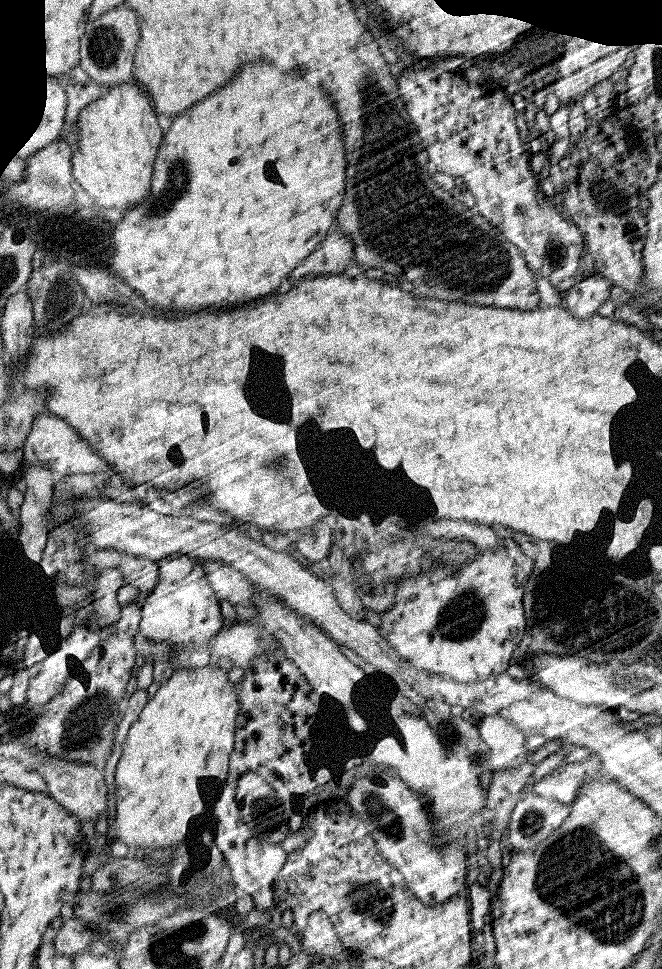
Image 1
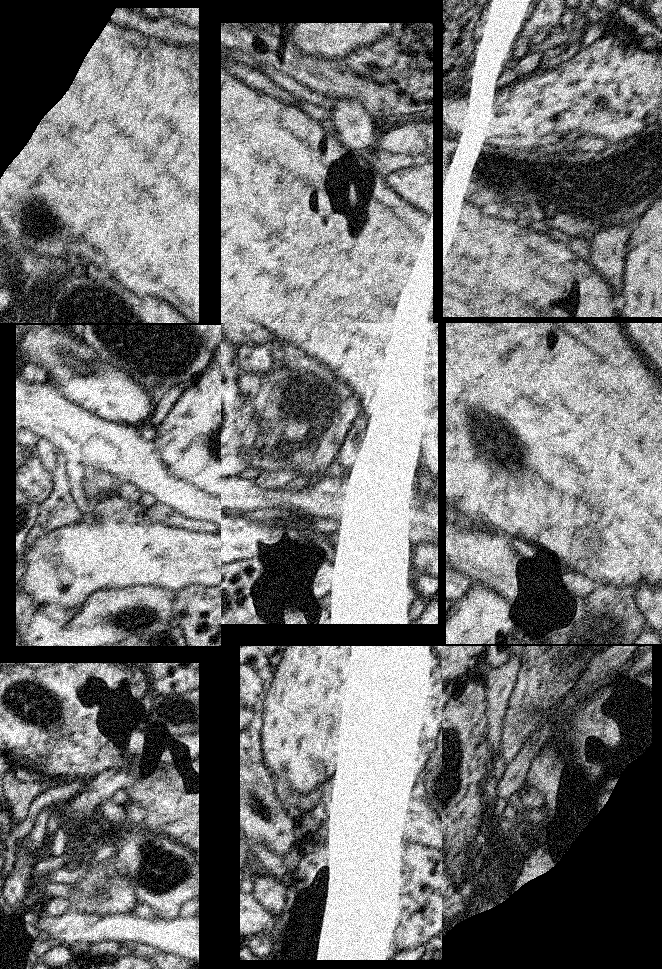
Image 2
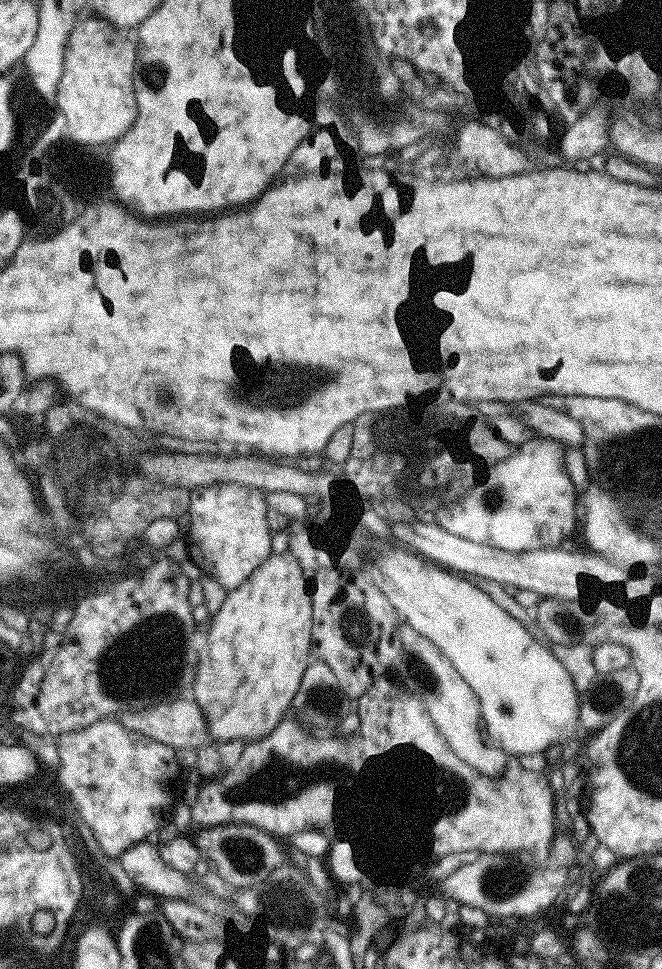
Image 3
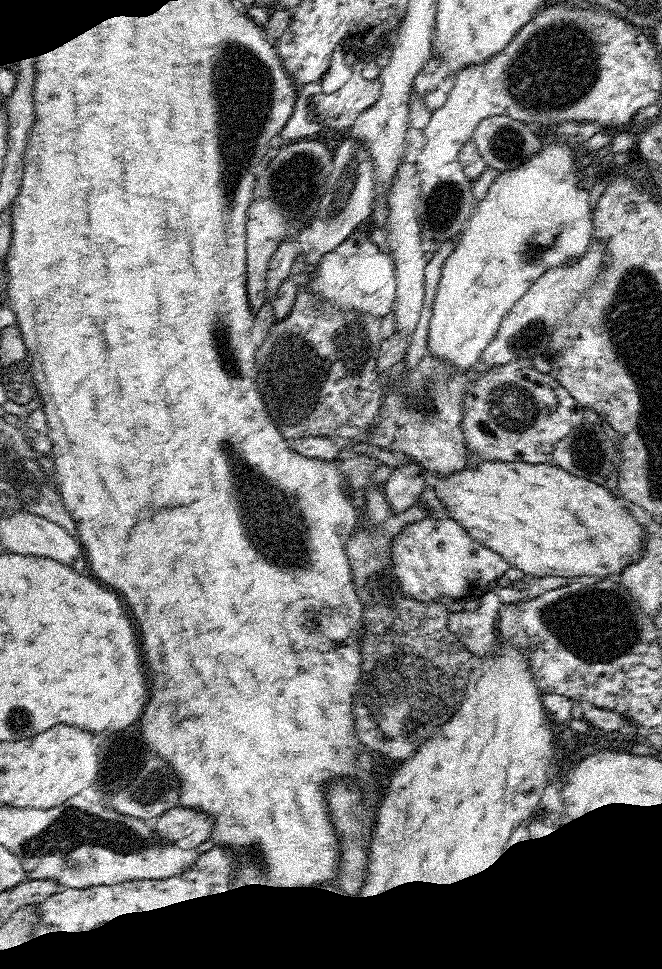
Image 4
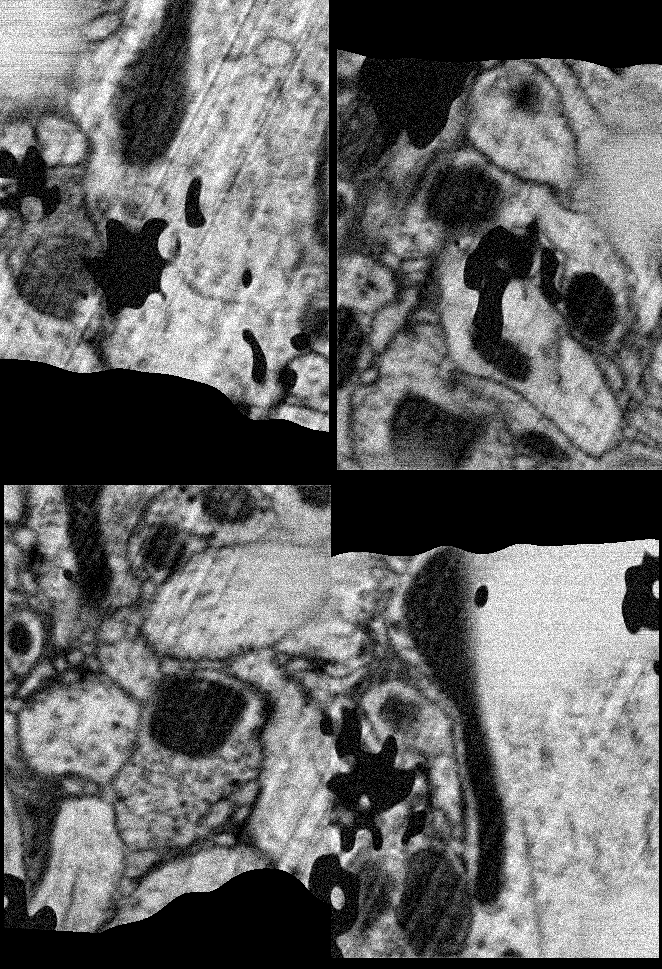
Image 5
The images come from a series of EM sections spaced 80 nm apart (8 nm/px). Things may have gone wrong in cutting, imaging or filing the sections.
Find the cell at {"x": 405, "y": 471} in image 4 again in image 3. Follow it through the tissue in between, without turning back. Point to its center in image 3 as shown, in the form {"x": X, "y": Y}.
{"x": 294, "y": 506}

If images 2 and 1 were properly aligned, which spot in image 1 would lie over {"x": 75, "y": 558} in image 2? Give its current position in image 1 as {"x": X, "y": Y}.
{"x": 459, "y": 804}

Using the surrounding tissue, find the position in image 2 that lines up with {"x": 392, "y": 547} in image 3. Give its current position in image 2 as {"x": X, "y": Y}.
{"x": 233, "y": 516}

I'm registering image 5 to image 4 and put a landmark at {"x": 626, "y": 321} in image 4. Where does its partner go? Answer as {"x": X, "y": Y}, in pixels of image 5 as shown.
{"x": 429, "y": 437}

